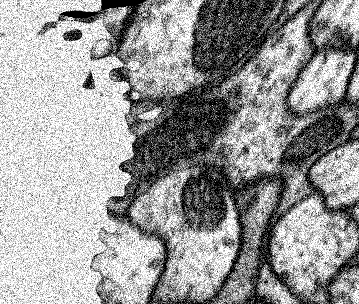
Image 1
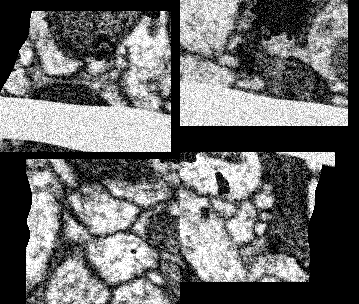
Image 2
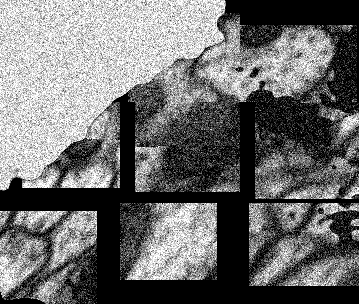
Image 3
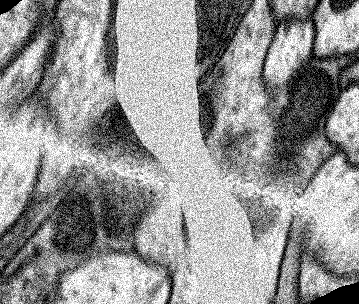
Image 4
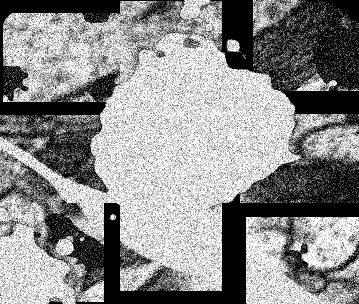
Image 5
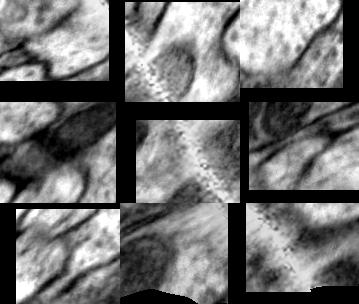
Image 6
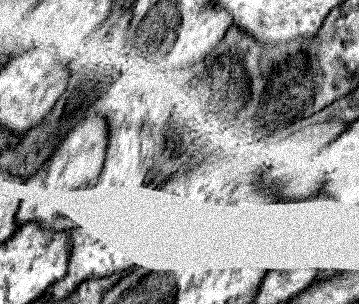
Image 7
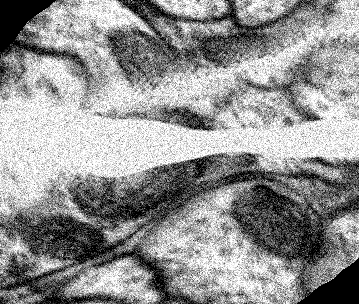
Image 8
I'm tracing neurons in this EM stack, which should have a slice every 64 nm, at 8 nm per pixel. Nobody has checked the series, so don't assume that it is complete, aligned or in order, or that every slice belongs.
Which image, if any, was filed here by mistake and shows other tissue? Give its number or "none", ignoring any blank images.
2

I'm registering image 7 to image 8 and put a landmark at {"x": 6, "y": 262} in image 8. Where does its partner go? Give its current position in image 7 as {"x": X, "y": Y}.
{"x": 347, "y": 58}

